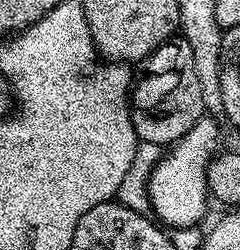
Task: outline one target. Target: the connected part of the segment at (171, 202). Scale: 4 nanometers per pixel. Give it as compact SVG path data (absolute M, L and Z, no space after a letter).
M202 116L195 128L191 128L191 132L187 132L162 153L159 164L150 172L149 210L158 223L173 230L187 230L196 227L197 221L204 216L205 209L211 203L207 172L209 163L218 153L217 141L221 138L217 121L216 117Z

